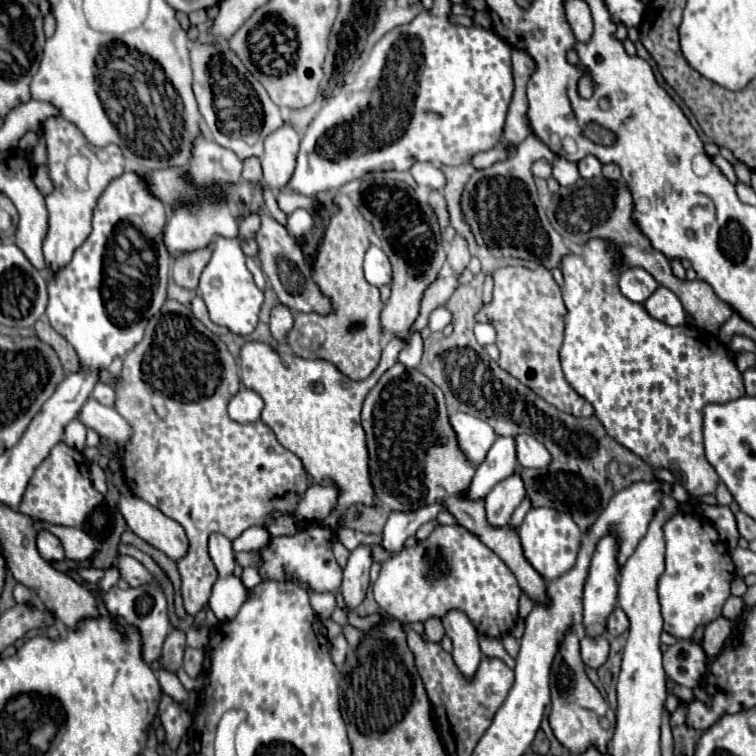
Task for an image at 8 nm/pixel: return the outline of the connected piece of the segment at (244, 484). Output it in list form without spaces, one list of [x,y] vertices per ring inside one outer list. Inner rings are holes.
[[[167,300],[161,312],[149,320],[145,338],[123,358],[121,382],[115,390],[115,410],[131,426],[131,438],[122,453],[125,480],[135,496],[179,522],[187,534],[189,550],[175,564],[181,574],[183,604],[192,616],[207,606],[213,582],[217,580],[217,570],[207,554],[207,536],[219,532],[227,538],[237,538],[249,526],[267,524],[273,510],[293,512],[309,486],[301,460],[279,444],[265,422],[239,424],[229,418],[227,404],[239,386],[237,362],[219,336],[207,330],[187,306]]]

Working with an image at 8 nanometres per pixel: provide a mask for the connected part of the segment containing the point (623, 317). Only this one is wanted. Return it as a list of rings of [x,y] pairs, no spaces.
[[[591,240],[581,250],[569,254],[561,262],[565,278],[563,300],[567,306],[565,316],[565,342],[561,348],[561,366],[567,382],[595,408],[595,416],[605,432],[629,448],[653,468],[667,468],[677,476],[677,482],[695,498],[713,494],[719,486],[717,472],[705,462],[703,452],[703,406],[709,402],[731,402],[745,396],[743,376],[737,370],[729,352],[713,334],[697,330],[697,326],[669,326],[651,318],[643,304],[627,300],[619,292],[619,274],[613,272],[613,246],[607,240]]]

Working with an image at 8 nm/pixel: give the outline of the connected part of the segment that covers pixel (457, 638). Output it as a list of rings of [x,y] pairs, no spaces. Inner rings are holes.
[[[449,610],[445,616],[441,616],[441,622],[443,622],[445,634],[453,642],[455,664],[465,676],[473,676],[483,654],[479,650],[477,630],[469,622],[469,616],[461,610]]]

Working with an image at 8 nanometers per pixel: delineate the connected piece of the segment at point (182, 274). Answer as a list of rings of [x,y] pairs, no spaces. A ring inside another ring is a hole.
[[[213,242],[201,250],[193,250],[193,252],[185,252],[181,256],[177,256],[171,266],[173,280],[183,288],[197,290],[199,276],[201,276],[203,268],[207,266],[211,254],[213,254]]]

